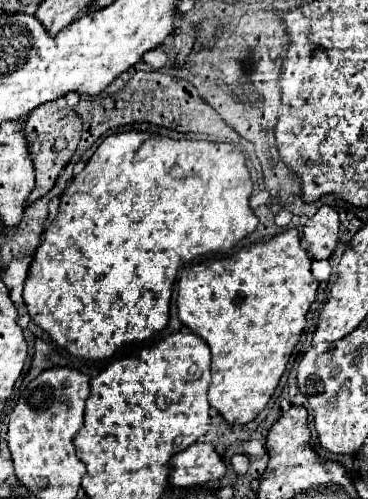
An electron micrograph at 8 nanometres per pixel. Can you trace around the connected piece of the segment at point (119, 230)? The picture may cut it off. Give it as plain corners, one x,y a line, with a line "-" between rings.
126,130
126,132
118,132
118,134
104,138
104,142
96,148
92,158
88,160
86,168
64,190
58,214
52,220
52,224
46,228
44,242
38,246
34,254
34,262
30,266
30,272
24,284
24,304
28,308
28,314
42,330
50,334
50,338
58,346
66,348
74,356
90,358
90,360
106,360
124,344
142,342
142,340
156,336
168,324
172,286
174,286
178,270
206,254
230,250
236,242
240,242
244,236
256,230
258,218
254,216
248,204
250,194
252,194
252,180
246,168
246,158
232,144
216,144
208,140
172,140
172,138
152,134
152,132
142,132
142,130

